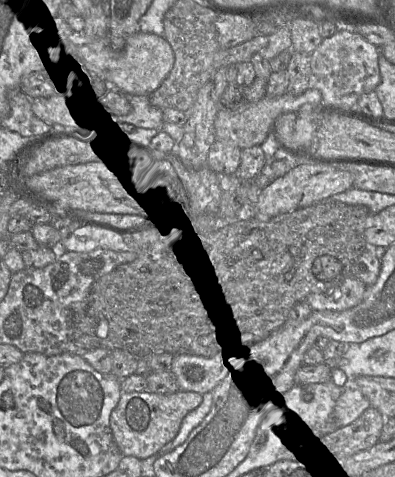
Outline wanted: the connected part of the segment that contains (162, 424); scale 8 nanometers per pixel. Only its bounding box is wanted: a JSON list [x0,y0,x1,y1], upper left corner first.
[110,391,203,460]

